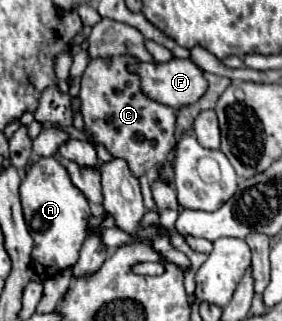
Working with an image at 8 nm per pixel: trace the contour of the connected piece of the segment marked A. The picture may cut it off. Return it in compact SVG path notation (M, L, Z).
M55 156L39 158L21 182L21 204L29 234L35 240L31 260L35 270L49 278L51 270L65 270L71 268L77 258L83 240L87 238L87 220L89 220L89 202L77 190L65 170L65 166L55 160Z

